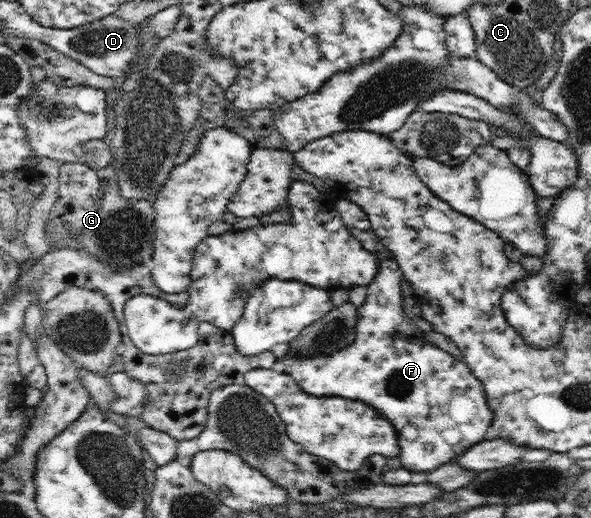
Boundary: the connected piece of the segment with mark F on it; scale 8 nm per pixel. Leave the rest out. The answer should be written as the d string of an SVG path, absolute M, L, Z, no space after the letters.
M338 199L334 205L343 224L360 241L362 247L378 257L378 274L368 284L365 301L358 307L356 334L352 344L347 345L344 350L311 357L292 355L292 351L286 351L281 357L286 365L285 373L290 374L296 385L308 392L308 395L352 398L362 400L369 406L372 404L373 408L384 414L394 425L404 468L416 472L432 472L442 464L456 460L472 445L485 440L488 428L493 424L493 411L490 411L484 386L465 362L424 339L424 332L410 321L402 307L400 281L403 273L398 271L397 260L393 255L382 247L364 210L348 199Z

